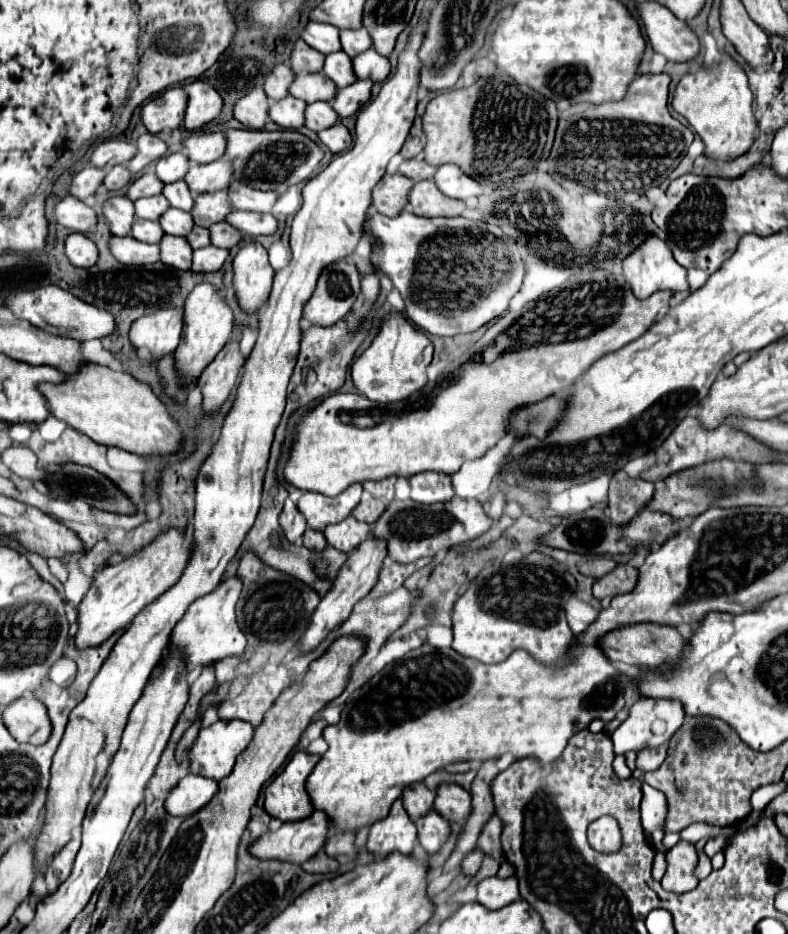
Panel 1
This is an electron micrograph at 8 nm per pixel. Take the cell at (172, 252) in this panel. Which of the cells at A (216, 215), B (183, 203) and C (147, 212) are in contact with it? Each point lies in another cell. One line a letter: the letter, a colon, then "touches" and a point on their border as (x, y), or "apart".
A: apart
B: apart
C: apart

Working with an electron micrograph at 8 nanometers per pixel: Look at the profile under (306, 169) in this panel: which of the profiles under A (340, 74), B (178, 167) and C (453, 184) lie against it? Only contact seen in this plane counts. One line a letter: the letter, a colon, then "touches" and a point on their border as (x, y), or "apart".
A: apart
B: apart
C: apart

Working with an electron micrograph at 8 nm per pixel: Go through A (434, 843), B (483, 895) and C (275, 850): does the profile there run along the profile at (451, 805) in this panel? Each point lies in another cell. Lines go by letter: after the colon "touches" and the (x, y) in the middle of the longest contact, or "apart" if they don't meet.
A: touches (441, 815)
B: apart
C: apart

